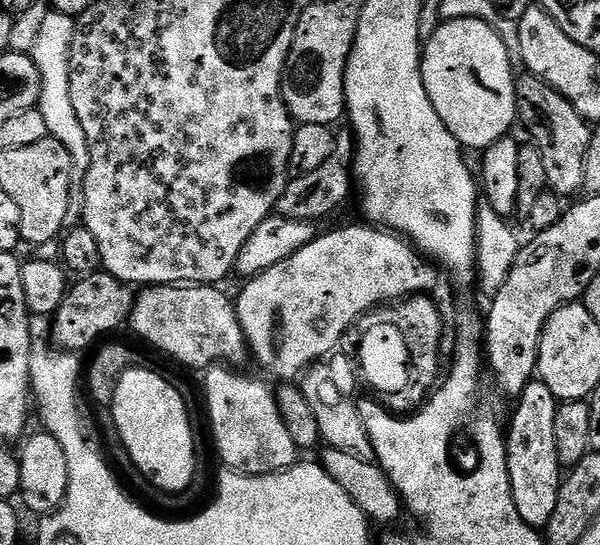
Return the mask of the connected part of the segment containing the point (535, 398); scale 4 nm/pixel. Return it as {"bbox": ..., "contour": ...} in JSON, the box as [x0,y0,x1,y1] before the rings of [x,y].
{"bbox":[506,377,562,529],"contour":[[[538,377],[533,378],[531,383],[522,389],[518,397],[520,403],[516,407],[516,412],[512,415],[512,424],[507,424],[506,438],[508,440],[508,468],[510,469],[510,489],[514,493],[514,505],[518,509],[518,517],[526,521],[526,525],[537,529],[543,529],[554,514],[554,509],[558,505],[558,493],[562,482],[562,464],[558,445],[554,445],[554,417],[558,401],[550,389]]]}

